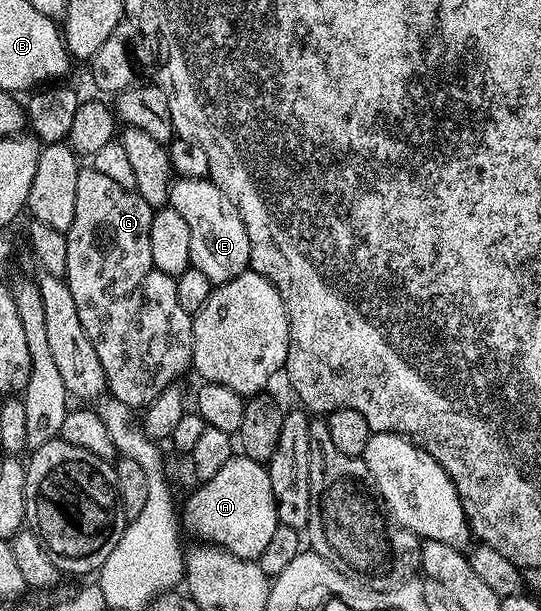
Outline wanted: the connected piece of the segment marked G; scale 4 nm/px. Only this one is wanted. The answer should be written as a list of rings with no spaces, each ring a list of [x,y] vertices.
[[[85,165],[79,170],[79,181],[75,192],[75,221],[71,221],[71,229],[65,232],[67,269],[63,278],[65,284],[71,289],[71,297],[75,297],[75,309],[79,313],[79,321],[83,325],[87,337],[91,337],[91,345],[95,345],[99,365],[103,365],[108,394],[132,409],[148,407],[151,401],[155,401],[155,397],[159,397],[159,393],[163,393],[163,389],[174,386],[178,382],[177,378],[185,370],[188,372],[193,365],[193,321],[190,312],[185,311],[183,305],[179,305],[176,278],[160,271],[155,265],[155,261],[151,261],[151,221],[154,210],[154,207],[143,201],[143,197],[137,190],[118,185],[115,181],[110,181],[104,173],[99,173],[99,169],[95,169],[92,165]]]

